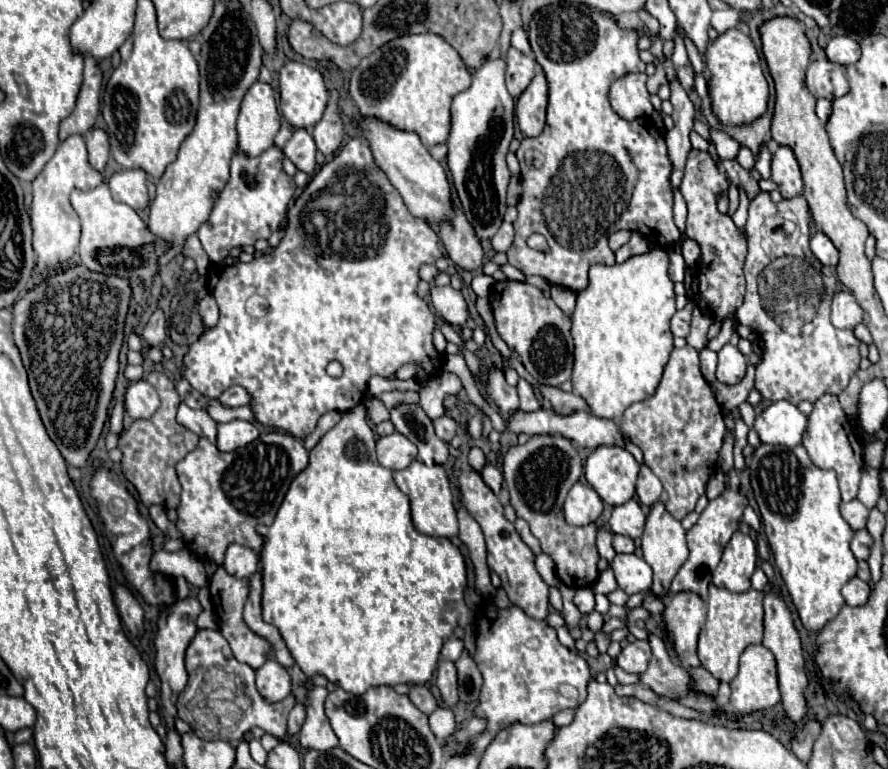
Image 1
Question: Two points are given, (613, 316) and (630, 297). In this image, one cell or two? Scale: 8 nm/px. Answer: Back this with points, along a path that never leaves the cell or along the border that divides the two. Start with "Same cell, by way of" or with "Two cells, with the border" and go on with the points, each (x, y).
Same cell, by way of (620, 306)

